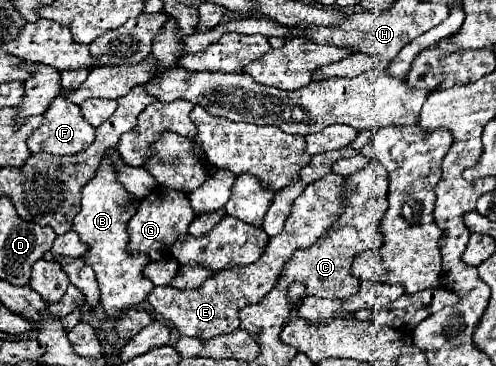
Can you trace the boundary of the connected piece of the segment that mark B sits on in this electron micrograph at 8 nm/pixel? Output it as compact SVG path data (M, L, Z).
M102 158L96 178L88 182L82 190L82 210L74 218L74 232L84 244L88 244L88 254L84 254L82 258L96 272L96 280L102 294L100 302L110 316L118 316L128 308L138 306L154 288L152 282L142 276L142 268L150 262L150 258L146 254L128 252L126 224L138 210L138 206L138 200L128 194L124 186L120 186L114 162L110 158Z

